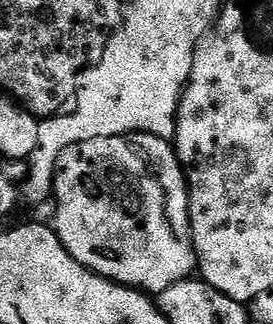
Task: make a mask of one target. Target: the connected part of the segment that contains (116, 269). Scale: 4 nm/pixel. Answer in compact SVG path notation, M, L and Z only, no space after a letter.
M117 135L116 137L96 137L83 143L72 145L60 153L54 177L53 206L58 206L54 211L52 226L60 237L66 252L80 265L93 271L95 275L102 275L113 283L121 283L124 287L141 289L146 293L160 293L179 283L182 279L191 278L196 271L194 257L194 234L190 231L190 188L186 182L186 173L182 170L182 163L178 160L178 152L167 140L155 135Z

